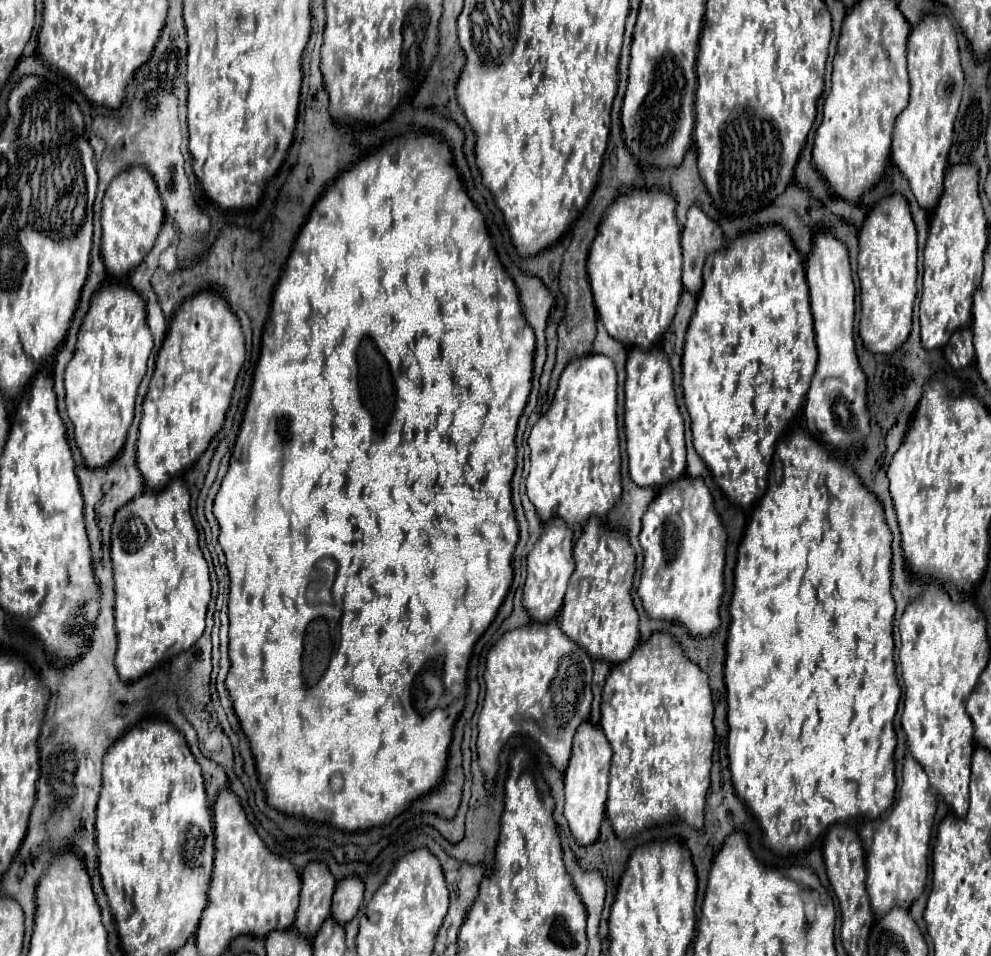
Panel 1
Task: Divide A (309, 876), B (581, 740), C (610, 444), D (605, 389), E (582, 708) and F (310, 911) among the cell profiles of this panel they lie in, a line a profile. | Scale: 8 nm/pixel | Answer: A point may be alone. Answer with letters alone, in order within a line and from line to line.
A F
B
C D
E

